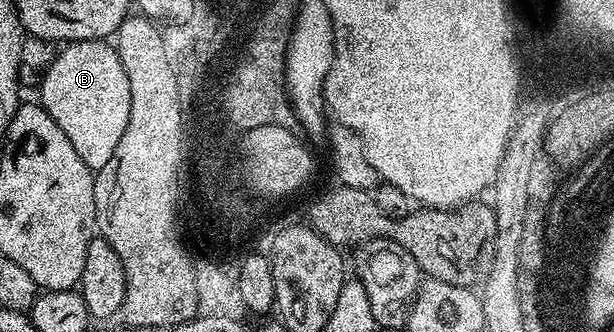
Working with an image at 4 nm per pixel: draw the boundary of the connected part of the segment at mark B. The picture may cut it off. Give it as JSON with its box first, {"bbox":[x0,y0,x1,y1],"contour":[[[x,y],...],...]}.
{"bbox":[39,40,131,171],"contour":[[[108,40],[74,41],[49,65],[41,81],[39,104],[59,123],[75,151],[96,171],[115,155],[131,115],[131,83],[123,71],[121,57]]]}

